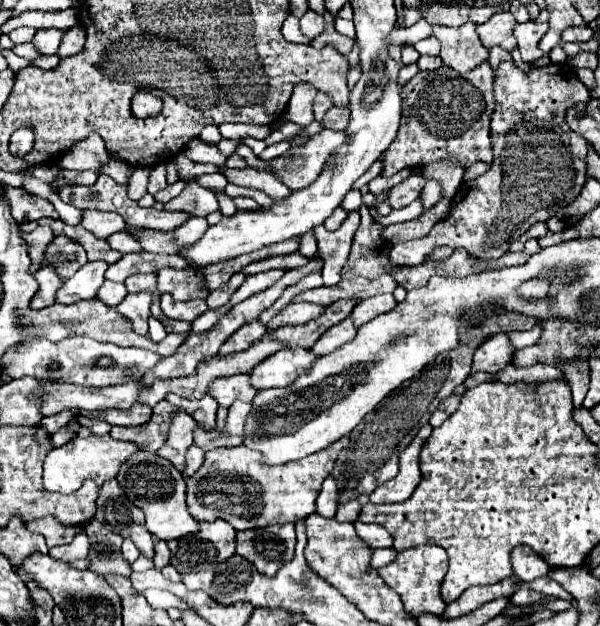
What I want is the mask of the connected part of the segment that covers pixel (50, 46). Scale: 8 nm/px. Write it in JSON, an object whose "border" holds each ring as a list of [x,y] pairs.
{"border":[[[50,28],[50,30],[38,30],[36,36],[34,36],[34,46],[42,52],[42,54],[56,54],[60,44],[62,44],[62,38],[64,38],[64,30],[56,30],[56,28]]]}

